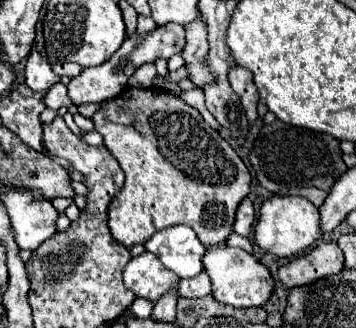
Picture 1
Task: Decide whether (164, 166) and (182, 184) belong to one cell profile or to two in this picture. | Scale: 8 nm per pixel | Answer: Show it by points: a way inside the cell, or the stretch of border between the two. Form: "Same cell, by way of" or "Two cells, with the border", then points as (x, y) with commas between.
Same cell, by way of (173, 176)

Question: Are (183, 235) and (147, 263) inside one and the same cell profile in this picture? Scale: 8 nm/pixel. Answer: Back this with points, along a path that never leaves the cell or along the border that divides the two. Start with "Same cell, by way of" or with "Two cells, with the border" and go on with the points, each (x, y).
Two cells, with the border (147, 251), (157, 256), (168, 270), (174, 272), (181, 279)

